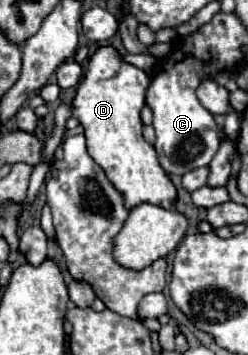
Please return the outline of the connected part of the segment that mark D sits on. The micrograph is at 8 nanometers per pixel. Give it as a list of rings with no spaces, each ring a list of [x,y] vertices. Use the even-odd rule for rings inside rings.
[[[99,47],[87,65],[87,71],[77,85],[77,93],[71,105],[71,113],[85,129],[89,155],[103,167],[111,183],[125,195],[125,207],[135,207],[137,203],[161,203],[161,207],[171,207],[177,191],[169,175],[161,169],[153,145],[149,145],[141,135],[139,111],[145,105],[145,87],[149,85],[149,75],[121,59],[115,47]]]

